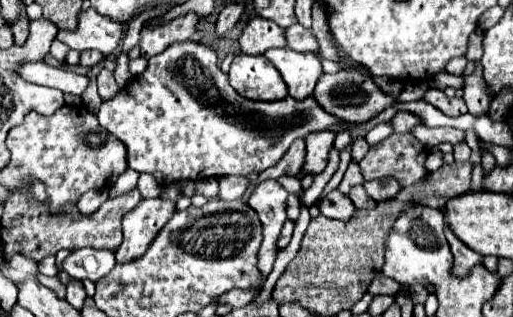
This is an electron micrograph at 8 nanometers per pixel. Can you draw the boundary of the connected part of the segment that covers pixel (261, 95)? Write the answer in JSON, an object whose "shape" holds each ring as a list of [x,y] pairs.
{"shape":[[[239,53],[229,69],[229,83],[231,87],[243,95],[245,99],[253,99],[253,101],[279,101],[283,97],[287,97],[287,87],[279,75],[279,71],[275,71],[273,63],[267,63],[267,59],[263,55],[245,55]]]}

